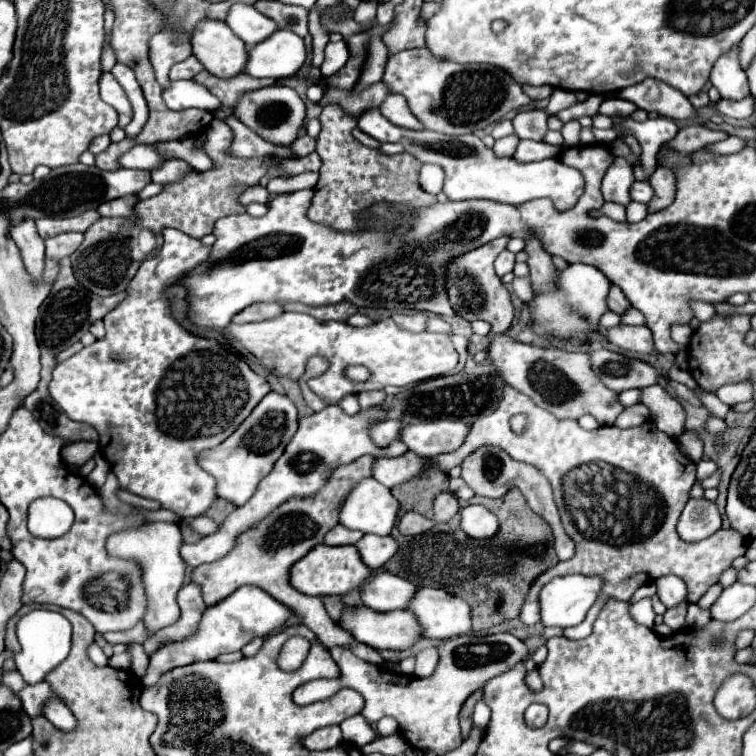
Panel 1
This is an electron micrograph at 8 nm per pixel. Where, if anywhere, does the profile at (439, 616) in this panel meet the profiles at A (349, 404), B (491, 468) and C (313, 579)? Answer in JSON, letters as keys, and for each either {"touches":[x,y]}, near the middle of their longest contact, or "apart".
{"A":"apart","B":"apart","C":"apart"}

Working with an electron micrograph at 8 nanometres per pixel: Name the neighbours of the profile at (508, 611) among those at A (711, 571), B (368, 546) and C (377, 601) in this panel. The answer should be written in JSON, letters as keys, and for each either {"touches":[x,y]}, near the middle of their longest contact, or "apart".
{"A":{"touches":[531,586]},"B":{"touches":[391,558]},"C":{"touches":[402,577]}}

